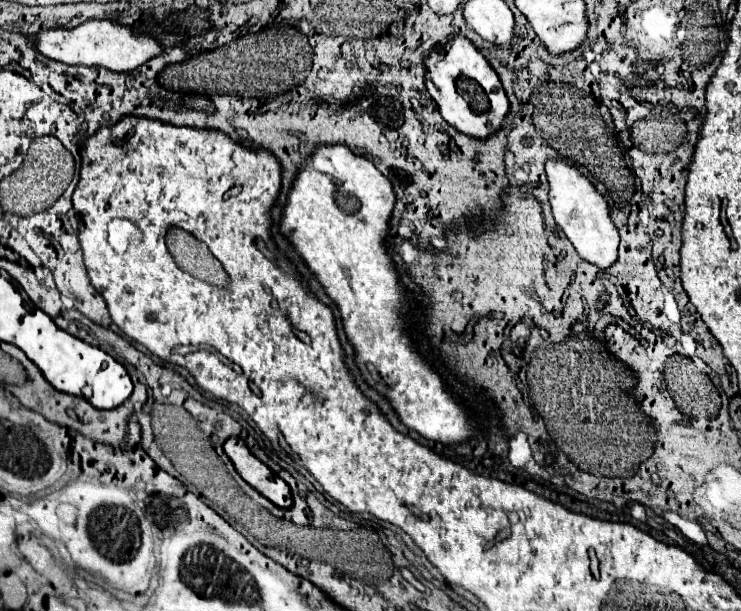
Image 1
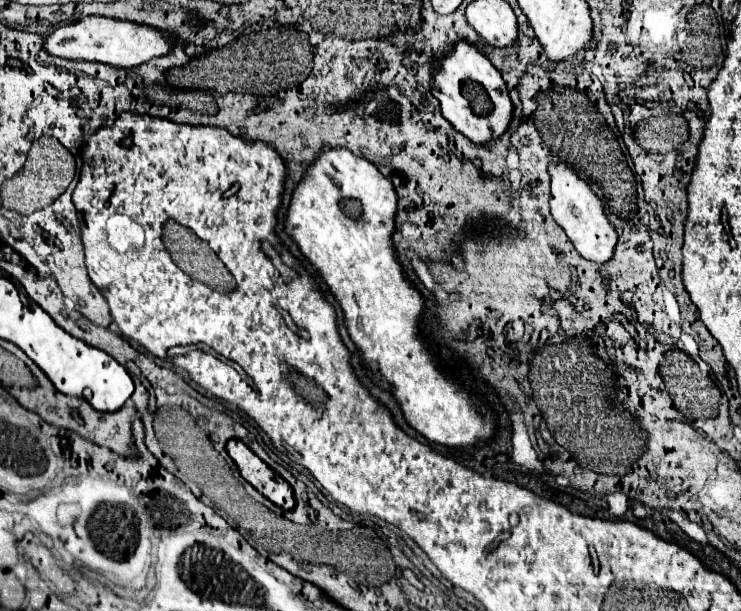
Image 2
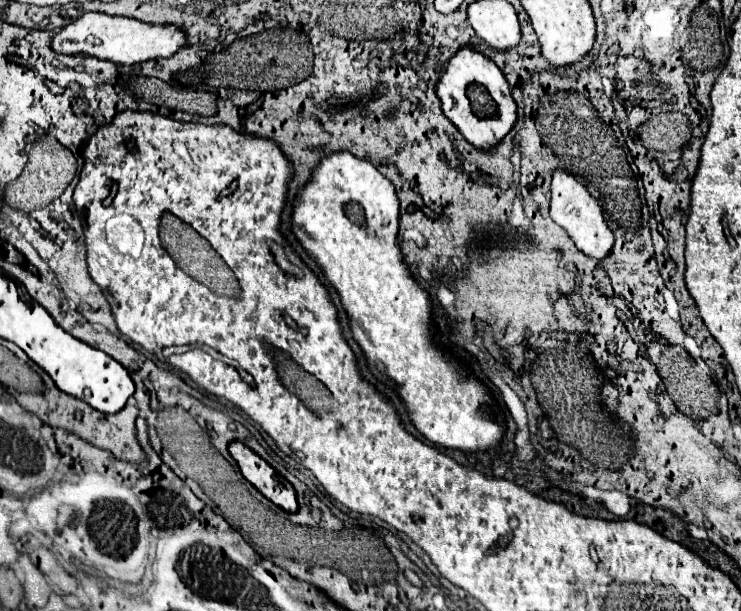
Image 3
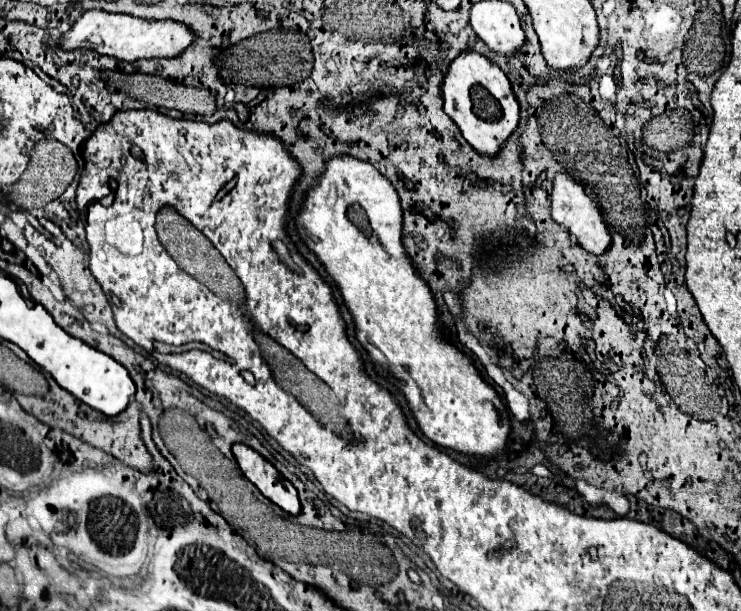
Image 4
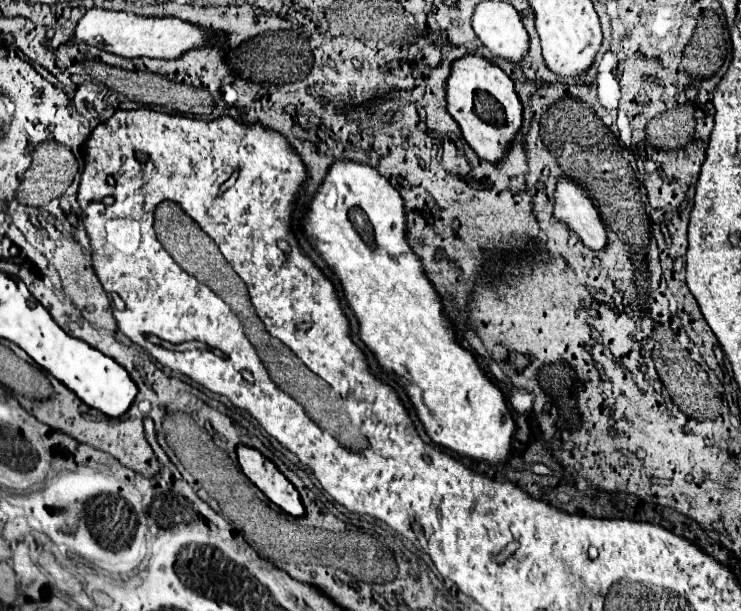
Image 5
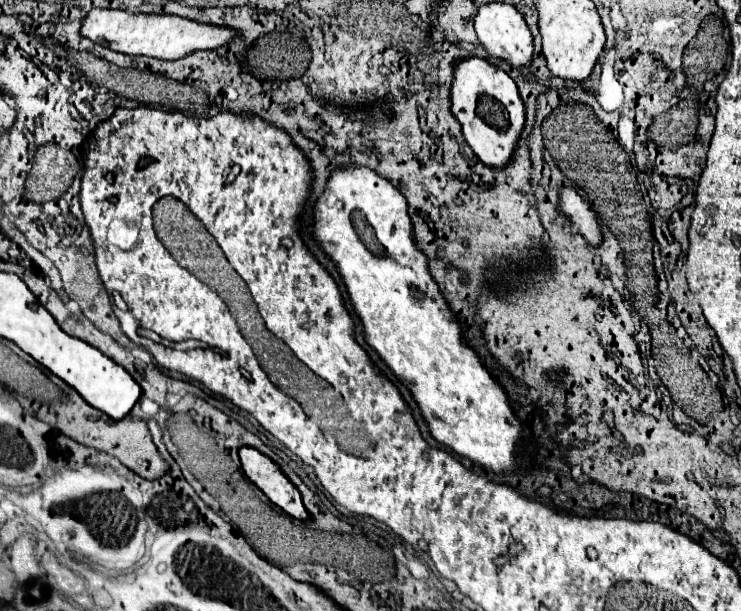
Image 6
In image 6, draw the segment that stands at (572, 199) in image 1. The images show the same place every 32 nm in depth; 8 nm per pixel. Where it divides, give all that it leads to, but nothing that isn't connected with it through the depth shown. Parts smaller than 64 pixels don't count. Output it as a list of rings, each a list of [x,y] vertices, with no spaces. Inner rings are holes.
[[[562,186],[562,192],[558,194],[558,212],[570,220],[572,226],[584,236],[584,240],[590,246],[602,244],[602,230],[596,218],[596,212],[592,210],[590,202],[584,200],[574,186]]]

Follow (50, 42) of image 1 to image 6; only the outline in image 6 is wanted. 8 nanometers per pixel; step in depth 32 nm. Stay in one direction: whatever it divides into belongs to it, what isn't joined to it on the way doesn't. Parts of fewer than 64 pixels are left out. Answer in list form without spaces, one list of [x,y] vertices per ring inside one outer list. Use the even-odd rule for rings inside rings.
[[[92,8],[80,26],[80,36],[92,40],[94,44],[102,44],[114,52],[128,54],[128,56],[152,56],[160,60],[178,60],[196,50],[212,50],[228,44],[236,30],[224,26],[210,26],[198,24],[180,16],[168,14],[134,14],[126,10],[106,10],[106,8]]]

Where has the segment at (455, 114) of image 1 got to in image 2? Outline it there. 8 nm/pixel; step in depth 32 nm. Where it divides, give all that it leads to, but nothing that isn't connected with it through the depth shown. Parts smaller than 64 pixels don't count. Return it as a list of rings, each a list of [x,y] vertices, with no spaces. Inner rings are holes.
[[[458,40],[450,54],[434,66],[430,92],[440,102],[442,116],[476,144],[486,144],[492,138],[498,138],[510,124],[512,102],[500,72],[474,44],[466,40]]]

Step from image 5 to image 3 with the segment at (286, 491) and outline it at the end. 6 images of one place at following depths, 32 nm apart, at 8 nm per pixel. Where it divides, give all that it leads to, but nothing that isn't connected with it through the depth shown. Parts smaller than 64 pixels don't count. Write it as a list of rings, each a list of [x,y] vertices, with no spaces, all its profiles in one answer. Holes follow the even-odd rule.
[[[232,442],[228,446],[230,456],[236,460],[242,476],[260,492],[264,494],[270,502],[280,506],[286,512],[296,512],[298,502],[296,502],[296,492],[292,484],[288,484],[268,462],[264,462],[254,450],[250,450],[242,442]]]

